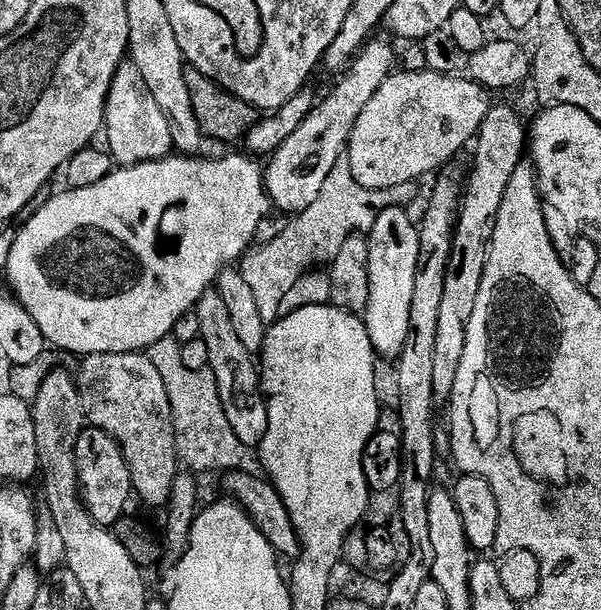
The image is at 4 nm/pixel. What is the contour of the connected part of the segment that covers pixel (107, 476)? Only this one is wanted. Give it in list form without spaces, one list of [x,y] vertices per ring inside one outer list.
[[[88,426],[77,443],[76,460],[83,504],[98,524],[113,527],[127,513],[126,506],[133,495],[131,472],[119,444],[106,431]]]

